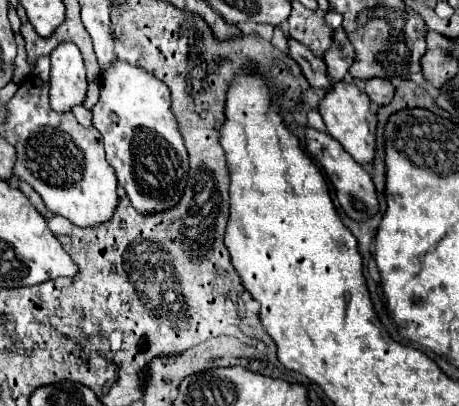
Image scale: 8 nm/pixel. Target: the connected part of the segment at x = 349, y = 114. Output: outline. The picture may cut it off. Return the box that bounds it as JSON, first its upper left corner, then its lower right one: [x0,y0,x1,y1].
[319,82,377,164]

